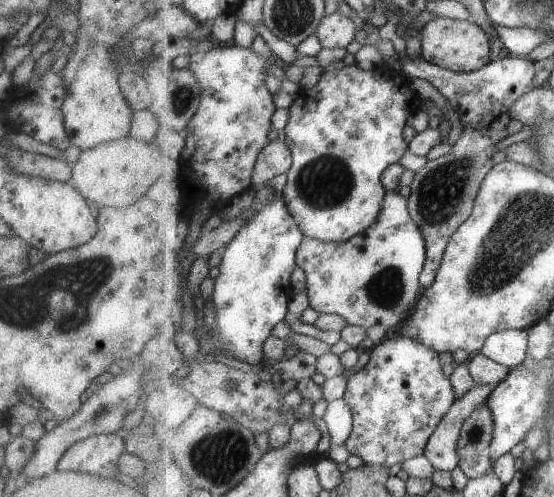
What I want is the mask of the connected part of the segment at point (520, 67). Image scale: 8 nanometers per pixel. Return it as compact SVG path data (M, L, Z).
M526 57L496 58L487 66L476 71L455 72L441 68L422 58L401 59L402 71L413 78L429 80L443 96L449 99L453 110L463 122L461 138L451 146L451 152L432 160L415 173L410 184L409 212L425 237L427 261L420 274L420 283L425 290L433 286L437 273L444 259L451 237L457 229L467 222L475 208L481 185L491 168L495 166L493 154L499 152L495 144L506 138L507 124L511 118L511 106L527 91L533 89L535 80L535 61Z

